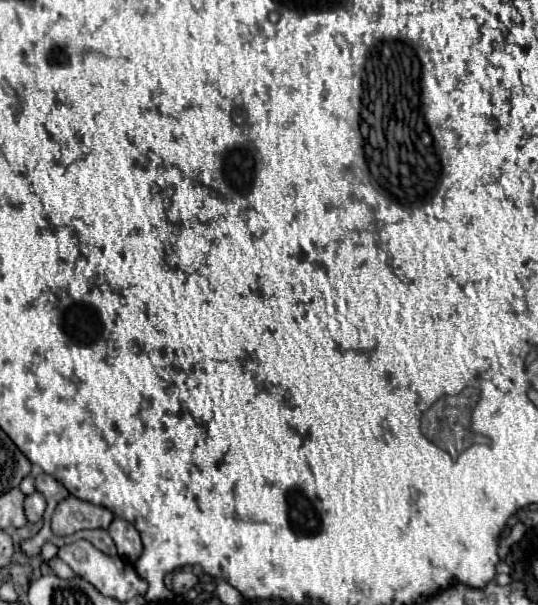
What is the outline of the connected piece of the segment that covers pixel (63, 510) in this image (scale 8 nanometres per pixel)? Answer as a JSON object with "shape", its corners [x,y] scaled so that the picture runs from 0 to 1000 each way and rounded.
{"shape":[[[126,821],[100,845],[97,878],[108,888],[123,888],[152,874],[201,874],[208,861],[212,851],[197,838],[182,838],[141,821]]]}

